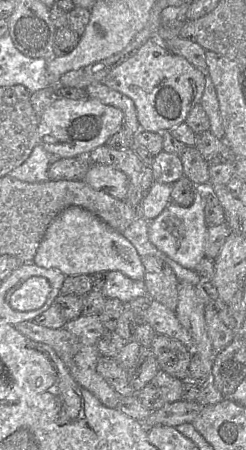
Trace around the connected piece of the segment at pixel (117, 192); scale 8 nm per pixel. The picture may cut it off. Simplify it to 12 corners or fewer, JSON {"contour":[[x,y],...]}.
{"contour":[[92,163],[83,180],[119,200],[128,178],[112,166]]}

